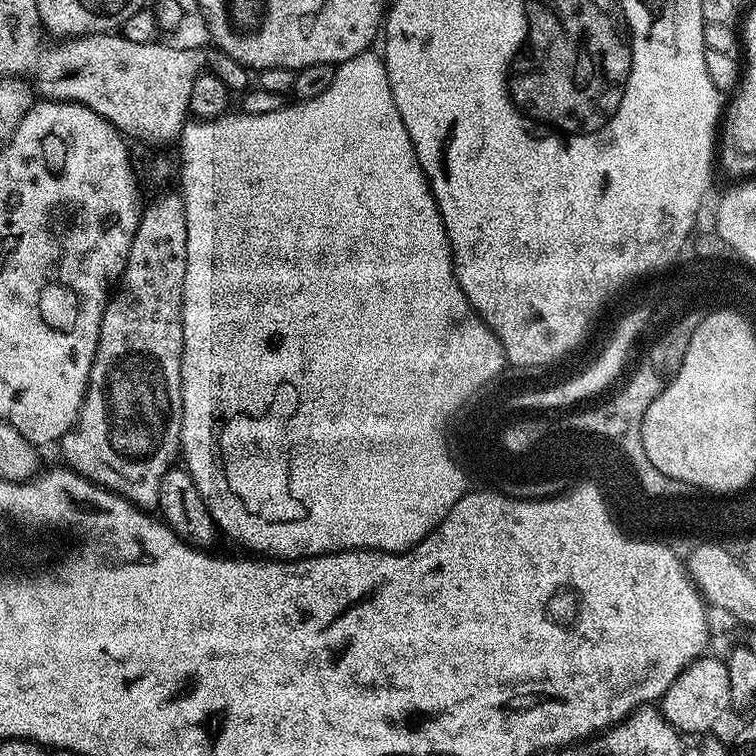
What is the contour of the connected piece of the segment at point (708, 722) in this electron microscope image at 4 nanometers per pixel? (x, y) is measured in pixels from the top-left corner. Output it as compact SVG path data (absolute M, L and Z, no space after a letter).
M705 654L695 660L688 668L683 668L658 701L660 713L681 734L696 736L699 732L708 732L732 708L730 698L730 674L726 674L723 659L715 660L711 654Z

